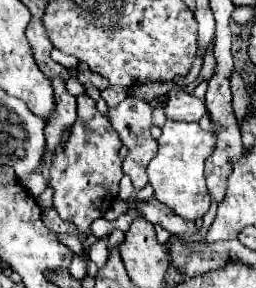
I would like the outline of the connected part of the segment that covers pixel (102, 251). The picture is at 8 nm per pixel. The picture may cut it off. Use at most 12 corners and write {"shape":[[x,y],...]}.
{"shape":[[108,236],[90,246],[90,260],[98,268],[104,266],[108,258]]}

